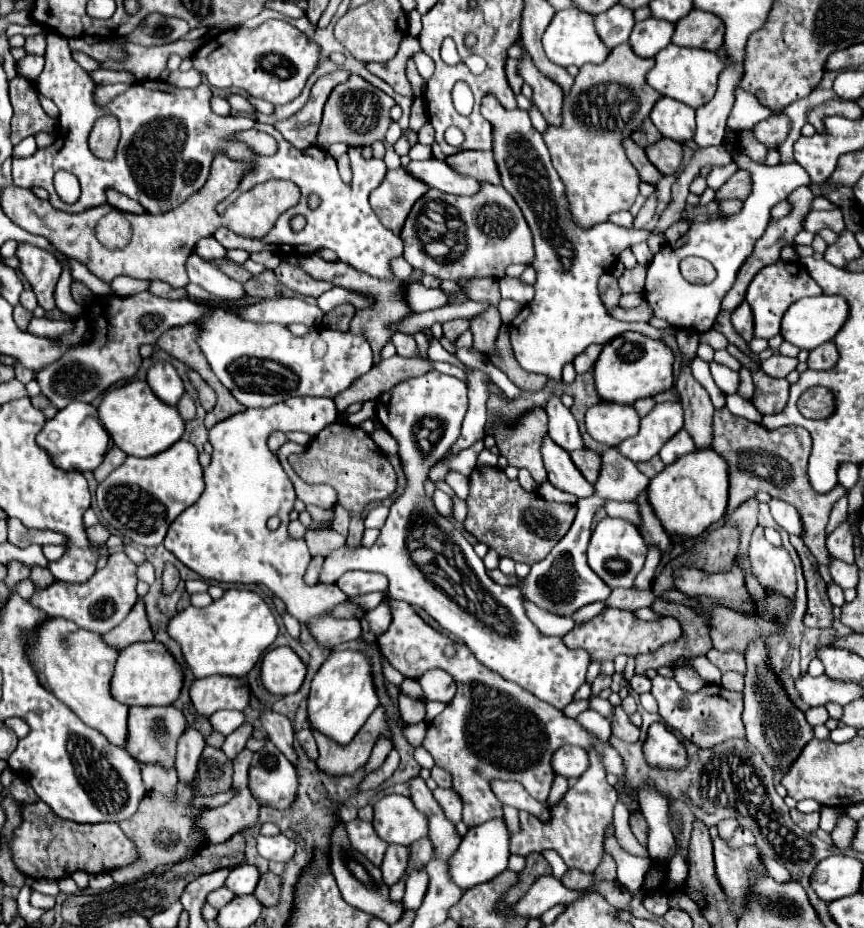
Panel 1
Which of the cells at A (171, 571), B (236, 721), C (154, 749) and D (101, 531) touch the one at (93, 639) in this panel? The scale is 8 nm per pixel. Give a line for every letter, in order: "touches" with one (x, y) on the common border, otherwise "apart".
A: apart
B: apart
C: touches (127, 728)
D: apart

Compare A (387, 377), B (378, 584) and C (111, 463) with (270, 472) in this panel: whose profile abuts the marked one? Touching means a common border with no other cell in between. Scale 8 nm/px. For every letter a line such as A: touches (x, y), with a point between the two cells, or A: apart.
A: touches (335, 405)
B: touches (341, 590)
C: apart

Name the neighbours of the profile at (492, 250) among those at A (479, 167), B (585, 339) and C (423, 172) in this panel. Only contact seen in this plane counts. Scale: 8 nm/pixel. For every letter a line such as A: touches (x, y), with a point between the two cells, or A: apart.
A: touches (491, 184)
B: touches (524, 220)
C: touches (457, 194)

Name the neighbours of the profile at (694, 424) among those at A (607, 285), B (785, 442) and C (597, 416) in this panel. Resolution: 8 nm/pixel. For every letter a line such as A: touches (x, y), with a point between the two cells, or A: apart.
A: apart
B: touches (712, 428)
C: apart

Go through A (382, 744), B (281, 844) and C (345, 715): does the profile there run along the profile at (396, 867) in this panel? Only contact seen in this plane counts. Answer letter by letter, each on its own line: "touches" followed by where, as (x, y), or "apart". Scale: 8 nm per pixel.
A: apart
B: apart
C: apart

